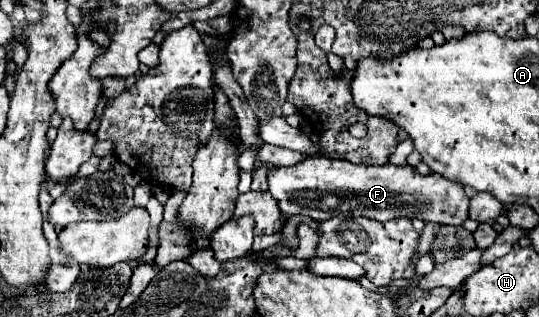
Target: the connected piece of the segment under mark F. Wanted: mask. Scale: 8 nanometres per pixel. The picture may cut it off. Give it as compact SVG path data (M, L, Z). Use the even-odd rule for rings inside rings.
M315 155L305 157L291 167L273 167L267 171L267 181L269 193L279 203L283 215L307 215L315 221L331 219L333 215L369 217L377 221L389 221L395 217L419 217L423 221L461 227L469 209L469 197L465 195L463 185L443 179L435 173L419 175L409 165L351 165L345 159Z

